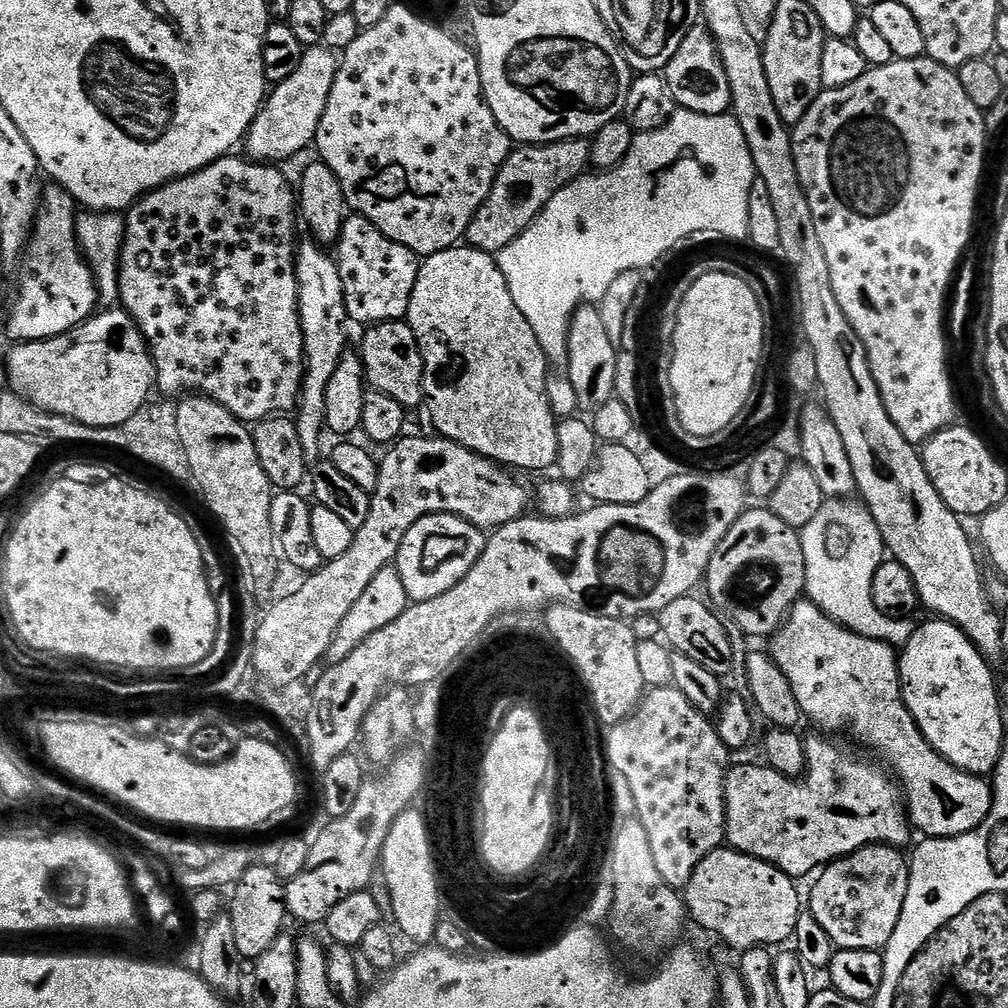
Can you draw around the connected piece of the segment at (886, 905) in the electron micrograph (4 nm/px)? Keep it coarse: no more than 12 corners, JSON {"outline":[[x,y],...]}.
{"outline":[[871,844],[815,877],[807,907],[837,949],[883,950],[905,853]]}

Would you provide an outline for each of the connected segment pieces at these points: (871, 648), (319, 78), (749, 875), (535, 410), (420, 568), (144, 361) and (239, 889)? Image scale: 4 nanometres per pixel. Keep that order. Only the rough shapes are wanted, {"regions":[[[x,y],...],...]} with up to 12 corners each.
{"regions":[[[801,598],[770,655],[817,729],[890,765],[928,838],[990,814],[992,785],[926,742],[895,647]],[[303,49],[248,127],[247,155],[280,162],[313,147],[337,53]],[[721,846],[685,909],[736,952],[795,935],[793,877]],[[423,257],[406,323],[437,433],[555,469],[550,365],[497,257]],[[434,514],[406,530],[394,561],[409,601],[458,586],[485,529]],[[120,306],[49,340],[13,343],[11,391],[115,430],[156,388]],[[258,862],[231,889],[226,914],[255,962],[285,931],[284,890]]]}

